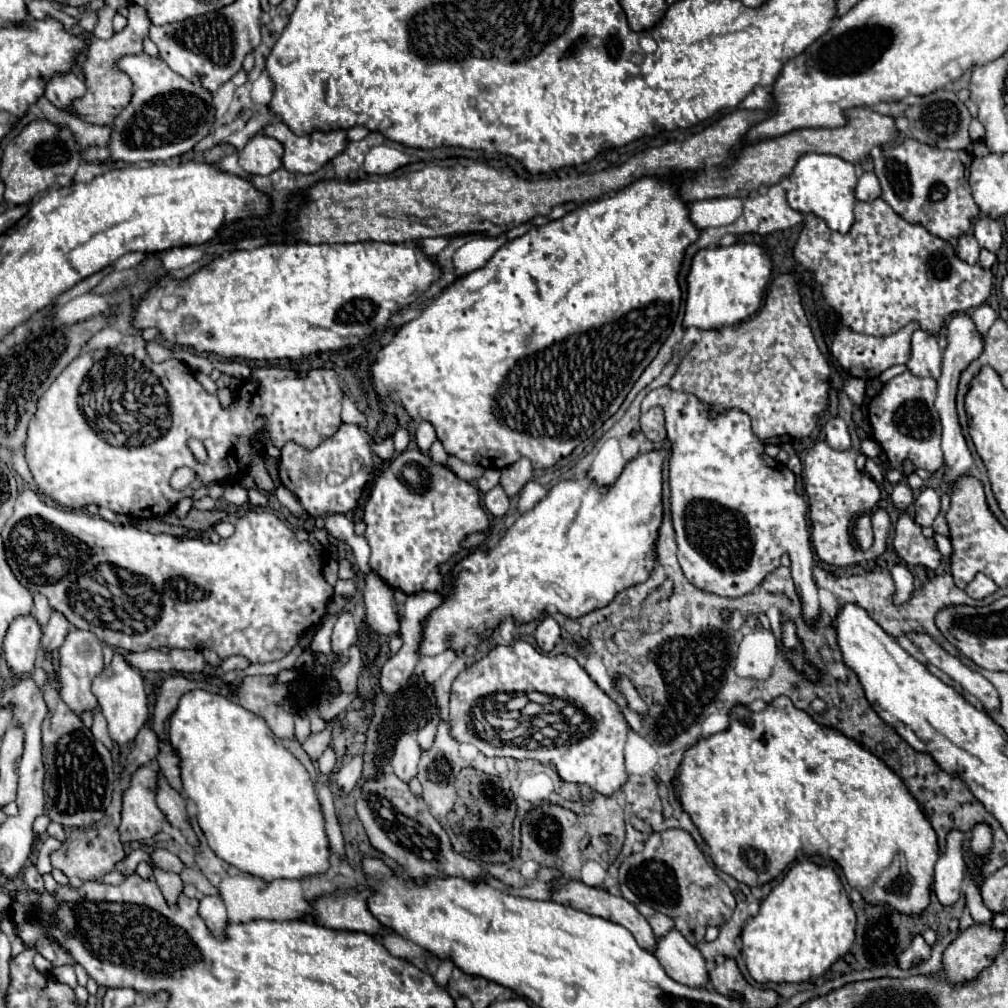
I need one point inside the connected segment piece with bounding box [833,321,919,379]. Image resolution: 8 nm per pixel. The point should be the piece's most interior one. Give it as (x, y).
(866, 357)

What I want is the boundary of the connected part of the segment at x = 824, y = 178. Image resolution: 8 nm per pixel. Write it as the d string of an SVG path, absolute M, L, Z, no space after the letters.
M807 153L795 165L793 173L789 175L789 181L791 189L787 191L787 201L791 209L821 217L833 231L847 233L851 229L853 207L855 207L855 185L857 185L853 163L843 161L841 157L835 155Z

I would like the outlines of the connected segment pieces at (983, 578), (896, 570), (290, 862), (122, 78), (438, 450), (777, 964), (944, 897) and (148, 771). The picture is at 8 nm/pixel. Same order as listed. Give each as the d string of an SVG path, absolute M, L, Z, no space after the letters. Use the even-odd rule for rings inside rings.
M977 573L975 579L965 587L965 593L967 593L969 597L973 597L973 599L985 599L987 595L995 593L997 589L999 589L999 587L997 587L987 575Z
M895 565L891 569L891 577L895 583L895 593L893 593L893 605L905 605L913 597L913 575L905 565Z
M197 689L197 691L185 693L181 697L179 707L175 709L175 713L169 719L169 739L171 739L171 745L179 751L179 757L181 757L183 789L185 789L187 797L197 805L199 827L203 829L211 851L219 859L227 861L229 865L237 867L243 873L259 877L263 881L275 881L279 877L283 877L283 879L305 879L305 877L311 877L311 875L321 875L329 869L329 837L327 837L327 831L325 831L325 815L321 811L321 803L319 803L319 797L315 793L313 781L311 781L307 769L301 765L301 761L295 755L291 755L291 751L287 751L277 741L277 737L271 733L271 729L265 725L265 721L261 717L253 715L251 711L243 709L241 705L237 705L237 703L233 703L233 701L221 697L221 695L213 695L213 693Z
M133 3L129 5L129 23L121 33L115 33L109 41L93 39L89 43L87 61L83 65L87 93L85 97L77 99L71 107L71 111L77 113L83 121L89 121L95 125L111 125L111 121L115 121L115 117L127 107L127 101L131 101L131 79L127 77L127 73L119 73L119 69L115 69L115 61L119 61L119 57L125 57L125 55L141 53L143 39L147 37L149 25L151 23L145 9Z
M435 441L435 443L431 445L429 457L431 457L433 463L439 463L439 465L445 465L445 463L447 463L447 453L445 453L445 449L443 449L443 445L441 445L439 441Z
M797 861L761 901L759 913L743 929L747 969L759 983L809 981L823 975L851 949L855 927L855 911L837 873L813 861Z
M951 829L945 839L945 853L939 855L935 865L933 893L941 905L953 905L961 897L961 885L965 879L965 857L963 857L965 835L959 829Z
M143 765L131 777L131 787L123 795L123 811L119 835L123 843L151 839L163 829L167 817L155 805L155 773L153 765Z

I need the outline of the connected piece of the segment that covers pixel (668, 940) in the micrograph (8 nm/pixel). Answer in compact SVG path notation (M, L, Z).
M675 929L657 939L653 955L659 959L665 973L677 983L703 987L709 981L703 955Z

